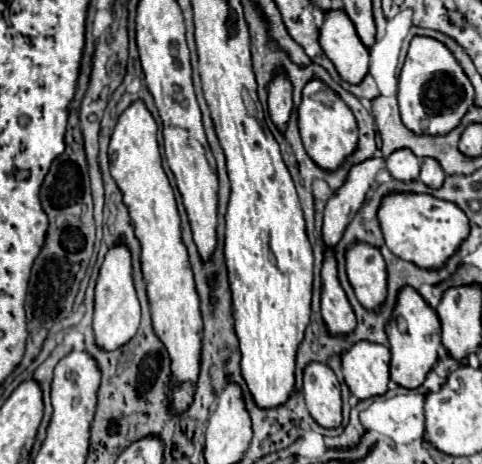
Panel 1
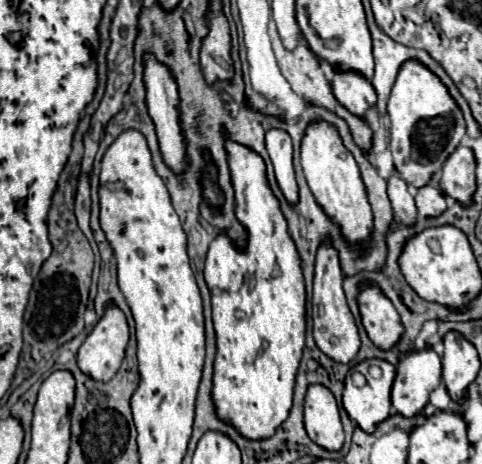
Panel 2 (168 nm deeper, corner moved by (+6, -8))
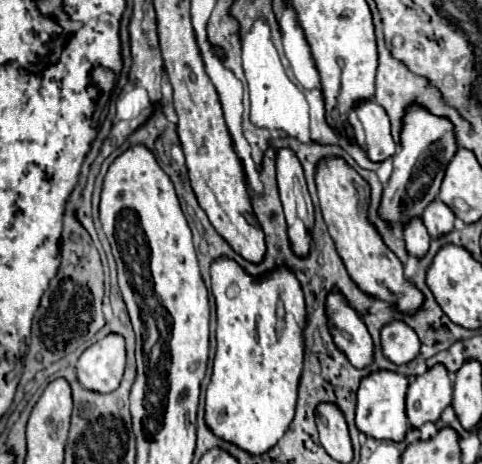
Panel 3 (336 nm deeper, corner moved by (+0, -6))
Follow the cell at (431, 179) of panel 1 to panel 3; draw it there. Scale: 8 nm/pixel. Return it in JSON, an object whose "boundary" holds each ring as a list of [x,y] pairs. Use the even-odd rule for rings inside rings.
{"boundary":[[[434,200],[422,214],[422,222],[430,234],[430,238],[438,240],[446,236],[454,228],[454,212],[442,204],[440,200]]]}

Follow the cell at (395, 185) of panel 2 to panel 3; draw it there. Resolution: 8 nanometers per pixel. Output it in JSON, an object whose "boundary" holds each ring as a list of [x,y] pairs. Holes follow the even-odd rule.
{"boundary":[[[414,218],[406,230],[404,230],[404,242],[406,242],[406,252],[408,256],[414,256],[416,260],[424,258],[428,248],[430,248],[430,236],[422,224],[420,218]]]}

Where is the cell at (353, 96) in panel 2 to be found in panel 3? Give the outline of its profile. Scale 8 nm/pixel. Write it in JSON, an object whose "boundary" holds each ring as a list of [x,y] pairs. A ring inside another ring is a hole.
{"boundary":[[[374,100],[360,102],[356,106],[356,114],[366,132],[366,148],[368,158],[372,162],[384,162],[396,154],[396,142],[390,136],[390,120],[382,106]]]}

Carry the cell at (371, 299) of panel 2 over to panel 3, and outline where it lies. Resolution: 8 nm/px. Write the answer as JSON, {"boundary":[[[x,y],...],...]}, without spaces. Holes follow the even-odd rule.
{"boundary":[[[392,322],[382,328],[382,352],[394,364],[408,364],[420,356],[420,340],[404,322]]]}

